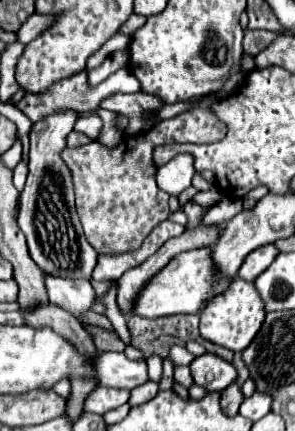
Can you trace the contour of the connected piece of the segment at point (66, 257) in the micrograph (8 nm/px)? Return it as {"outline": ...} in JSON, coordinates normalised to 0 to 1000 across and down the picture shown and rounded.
{"outline":[[[220,253],[159,267],[153,276],[112,285],[98,309],[98,406],[85,439],[71,443],[64,527],[92,550],[92,573],[105,601],[166,638],[207,643],[281,643],[302,647],[329,610],[329,582],[295,564],[275,517],[261,508],[247,415],[234,387],[207,369],[207,350],[227,341],[227,313],[247,304],[261,258]]]}

